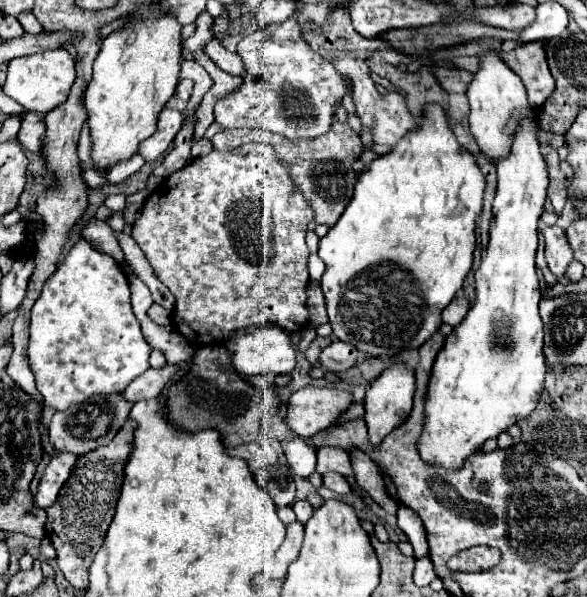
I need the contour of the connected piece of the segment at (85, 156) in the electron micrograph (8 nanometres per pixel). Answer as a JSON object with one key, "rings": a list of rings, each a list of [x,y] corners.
{"rings":[[[84,123],[80,133],[77,154],[84,169],[93,168],[93,161],[91,158],[91,137],[87,123]]]}

